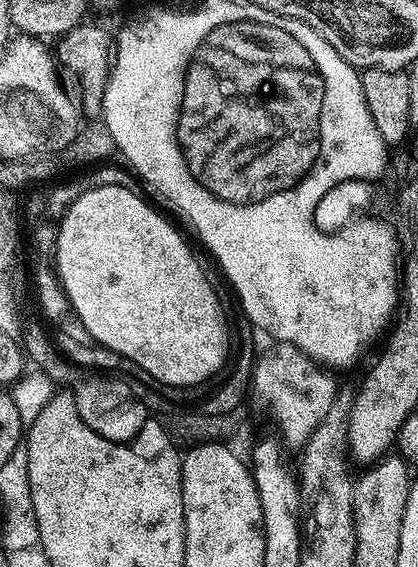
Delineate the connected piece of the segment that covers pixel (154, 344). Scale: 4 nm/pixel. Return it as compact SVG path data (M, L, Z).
M100 186L92 188L81 194L75 202L66 209L60 221L57 223L57 238L55 240L55 250L52 257L52 266L56 271L57 280L62 286L67 300L71 304L78 320L86 329L87 335L104 349L118 353L122 357L134 362L148 372L149 376L155 378L161 385L170 386L196 386L202 383L209 383L209 378L221 368L227 365L230 352L230 327L228 325L227 311L222 310L221 302L209 283L209 273L202 271L202 266L198 263L196 255L190 251L188 243L182 239L182 234L161 214L158 210L153 210L144 199L138 194L133 194L130 186Z

